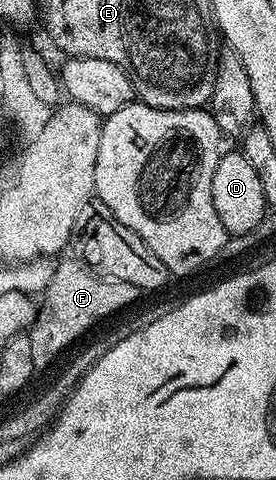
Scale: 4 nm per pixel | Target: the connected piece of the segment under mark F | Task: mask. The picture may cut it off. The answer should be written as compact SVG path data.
M77 258L61 260L55 263L52 282L48 282L46 291L41 293L34 323L28 329L32 342L32 362L38 370L48 367L73 340L80 339L93 324L108 319L113 312L128 307L140 296L140 290L132 286L132 282L108 280L87 268Z

